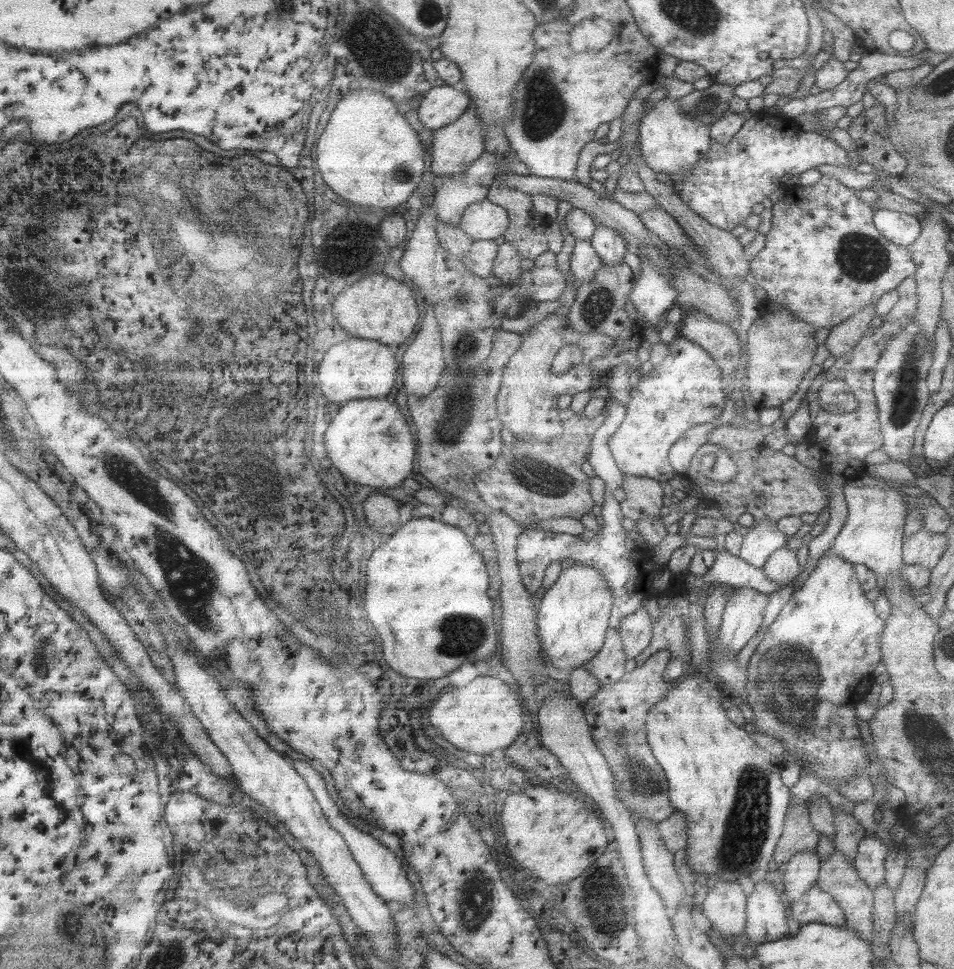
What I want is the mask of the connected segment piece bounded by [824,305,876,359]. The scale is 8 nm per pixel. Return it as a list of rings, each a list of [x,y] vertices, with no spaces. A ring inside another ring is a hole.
[[[867,305],[848,319],[832,326],[824,342],[828,355],[835,359],[848,354],[861,335],[868,329],[871,318],[876,316],[874,305]]]

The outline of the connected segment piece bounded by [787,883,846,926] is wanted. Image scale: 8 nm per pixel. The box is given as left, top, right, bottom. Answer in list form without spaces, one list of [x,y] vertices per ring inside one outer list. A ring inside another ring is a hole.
[[[813,883],[807,893],[803,893],[796,902],[787,906],[790,916],[799,923],[825,923],[829,926],[846,925],[842,911],[837,904]]]

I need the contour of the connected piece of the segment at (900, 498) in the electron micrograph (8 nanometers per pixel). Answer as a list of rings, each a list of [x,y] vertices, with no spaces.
[[[885,479],[870,486],[844,485],[847,516],[829,551],[842,561],[866,566],[876,576],[897,575],[904,563],[901,560],[902,528],[906,515],[906,495],[885,483]]]

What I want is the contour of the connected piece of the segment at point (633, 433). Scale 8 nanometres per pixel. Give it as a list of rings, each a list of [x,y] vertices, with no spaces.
[[[681,336],[673,338],[667,348],[663,360],[630,388],[624,420],[607,439],[609,452],[622,475],[671,480],[677,473],[667,460],[669,447],[685,430],[699,430],[714,423],[725,405],[721,372],[705,349]]]

